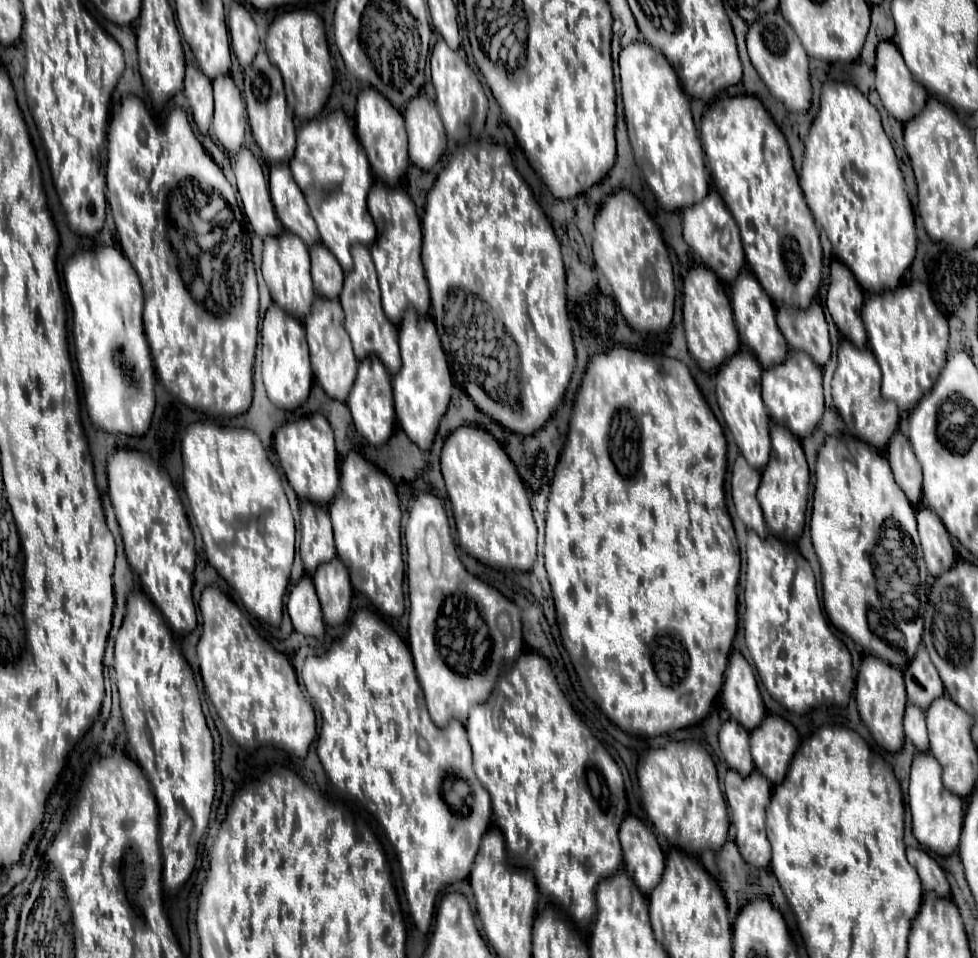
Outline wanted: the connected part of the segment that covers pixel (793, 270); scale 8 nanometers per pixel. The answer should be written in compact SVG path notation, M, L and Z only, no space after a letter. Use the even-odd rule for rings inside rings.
M736 95L722 109L702 113L700 139L710 175L740 227L750 271L774 303L806 309L822 281L822 247L782 131L758 97Z

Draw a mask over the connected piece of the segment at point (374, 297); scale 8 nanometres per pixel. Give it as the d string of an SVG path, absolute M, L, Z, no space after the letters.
M354 245L352 249L354 267L344 279L344 289L340 293L340 303L344 309L344 329L348 331L354 353L358 359L364 359L370 353L376 353L390 375L396 375L400 369L400 357L398 357L398 329L394 323L388 321L388 317L382 311L382 299L378 289L378 279L374 273L374 261L370 257L370 249L366 245Z

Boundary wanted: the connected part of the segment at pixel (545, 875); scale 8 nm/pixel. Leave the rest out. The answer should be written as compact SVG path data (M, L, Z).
M524 651L512 665L502 665L492 695L484 703L472 705L466 731L474 753L474 771L492 797L494 823L504 833L510 861L530 867L540 893L562 903L562 909L572 911L576 921L592 919L598 881L614 875L622 865L618 825L626 815L624 781L616 761L564 697L548 659Z

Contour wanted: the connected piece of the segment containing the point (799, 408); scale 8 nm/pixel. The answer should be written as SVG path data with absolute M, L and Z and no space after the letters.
M790 353L786 361L764 369L762 373L762 399L770 413L770 417L782 425L786 425L796 437L804 439L814 431L824 415L824 389L822 389L822 367L814 365L806 353Z

